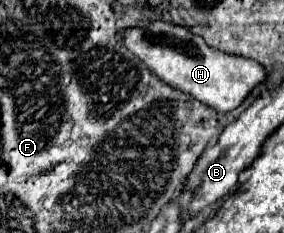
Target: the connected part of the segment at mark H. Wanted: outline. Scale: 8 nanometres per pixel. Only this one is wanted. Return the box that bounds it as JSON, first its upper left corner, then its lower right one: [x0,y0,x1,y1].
[122,21,266,113]

